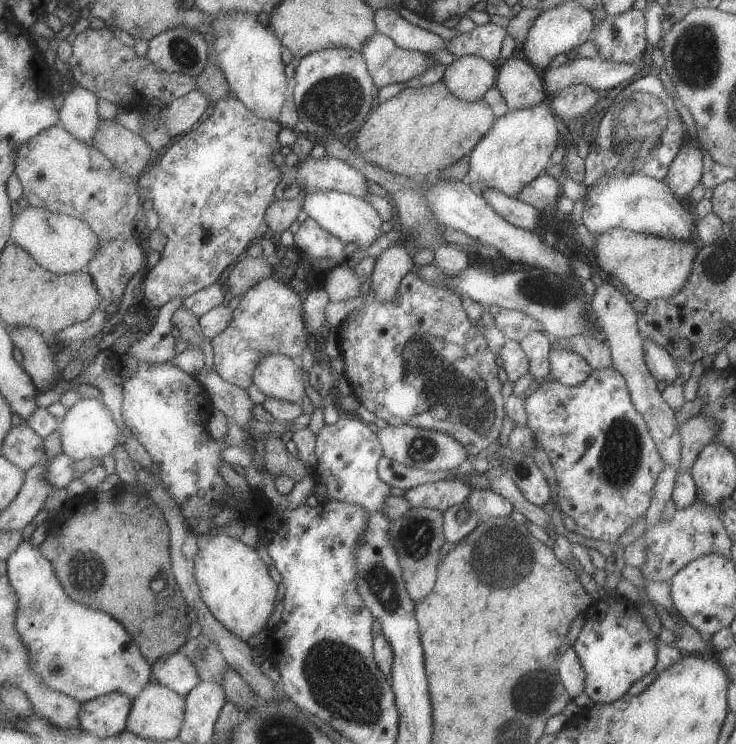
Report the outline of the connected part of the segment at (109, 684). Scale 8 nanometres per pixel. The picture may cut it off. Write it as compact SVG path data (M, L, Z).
M31 539L24 540L8 561L11 582L20 594L20 634L30 648L32 668L44 678L44 682L54 690L72 695L83 704L117 692L128 694L133 699L140 698L144 690L151 685L150 680L155 676L155 666L148 660L127 626L109 612L92 610L76 602L64 590L56 574L55 563L44 554L41 546L34 545Z

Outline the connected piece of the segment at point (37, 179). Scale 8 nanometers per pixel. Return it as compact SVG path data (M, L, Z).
M63 124L53 126L42 134L32 138L20 150L16 173L25 186L25 196L34 207L50 210L58 214L68 214L86 221L100 236L100 252L89 264L92 277L95 278L99 291L107 303L120 305L132 278L148 267L148 251L145 242L137 235L137 224L142 215L144 198L140 184L132 175L121 171L98 147L82 142L72 131Z

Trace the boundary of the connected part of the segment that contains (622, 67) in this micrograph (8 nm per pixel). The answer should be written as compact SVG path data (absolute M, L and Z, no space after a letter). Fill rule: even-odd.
M577 56L556 68L541 71L547 90L553 95L562 88L585 84L594 90L610 90L630 80L634 74L644 68L642 57L632 64L617 63L600 58L589 59Z

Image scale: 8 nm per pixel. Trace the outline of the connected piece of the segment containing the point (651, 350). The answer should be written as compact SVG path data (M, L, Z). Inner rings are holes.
M643 338L643 342L644 358L646 358L646 364L652 376L658 382L665 382L667 386L674 384L674 381L680 376L676 359L653 340Z

